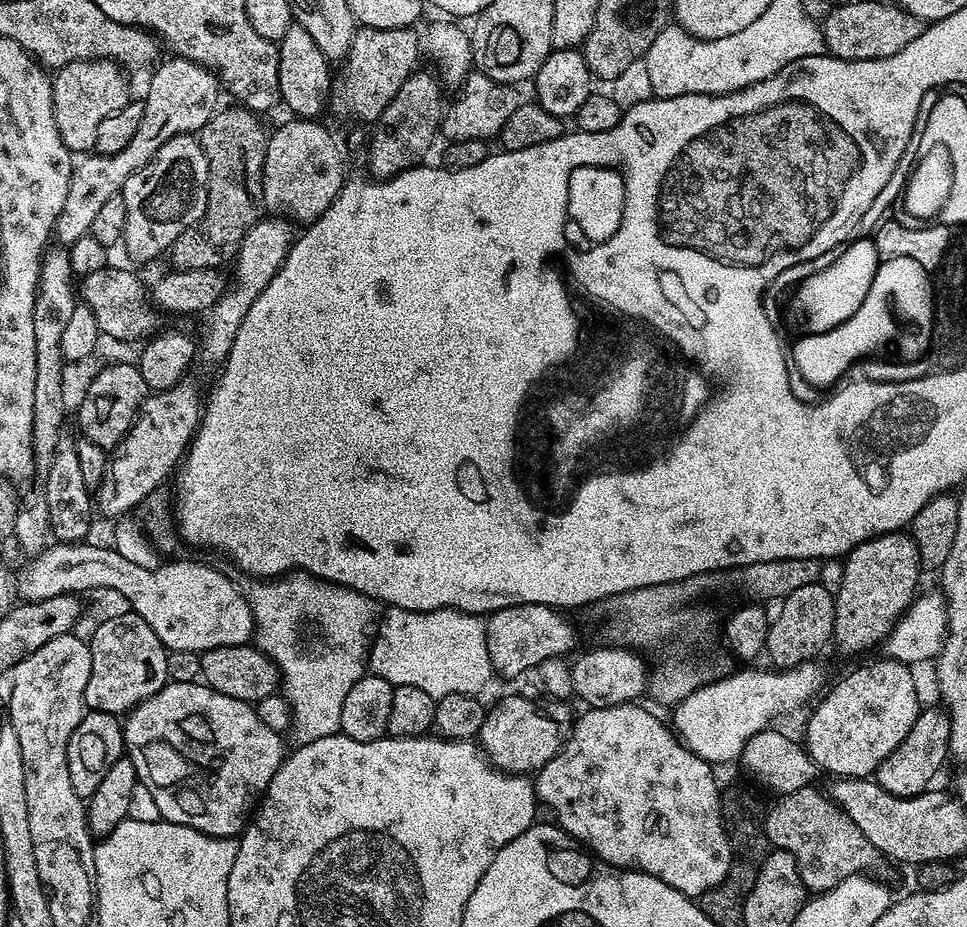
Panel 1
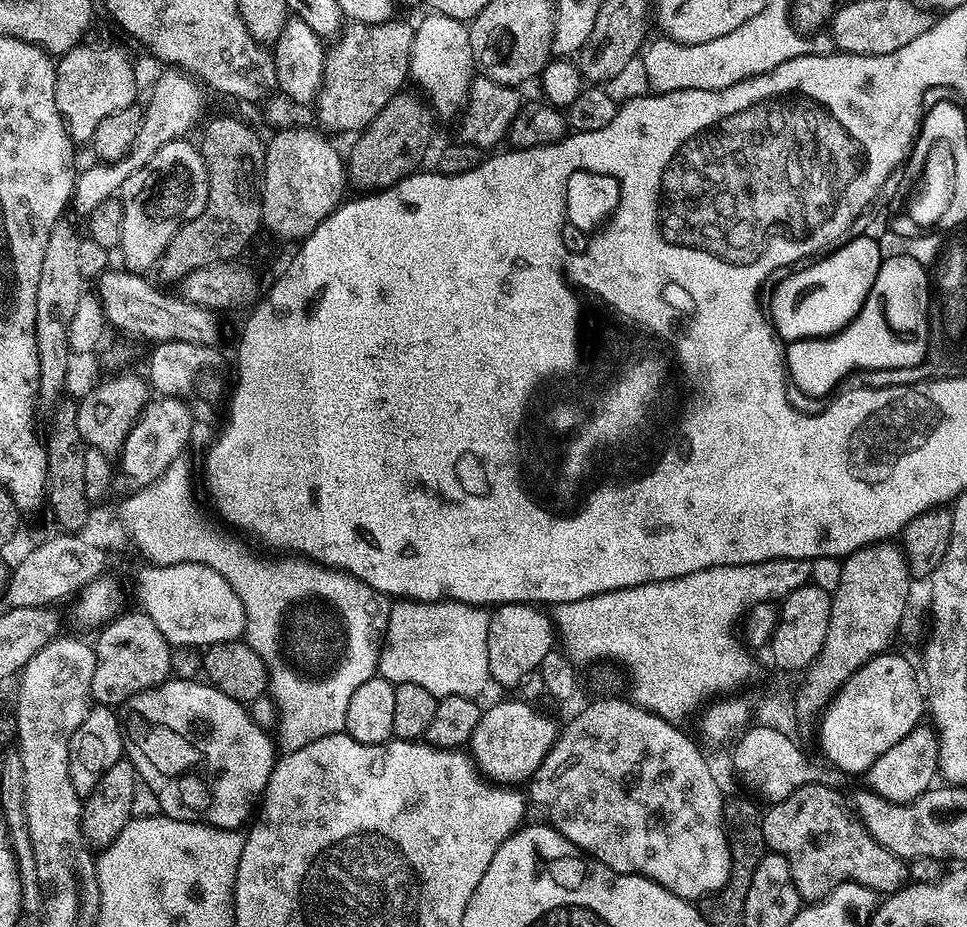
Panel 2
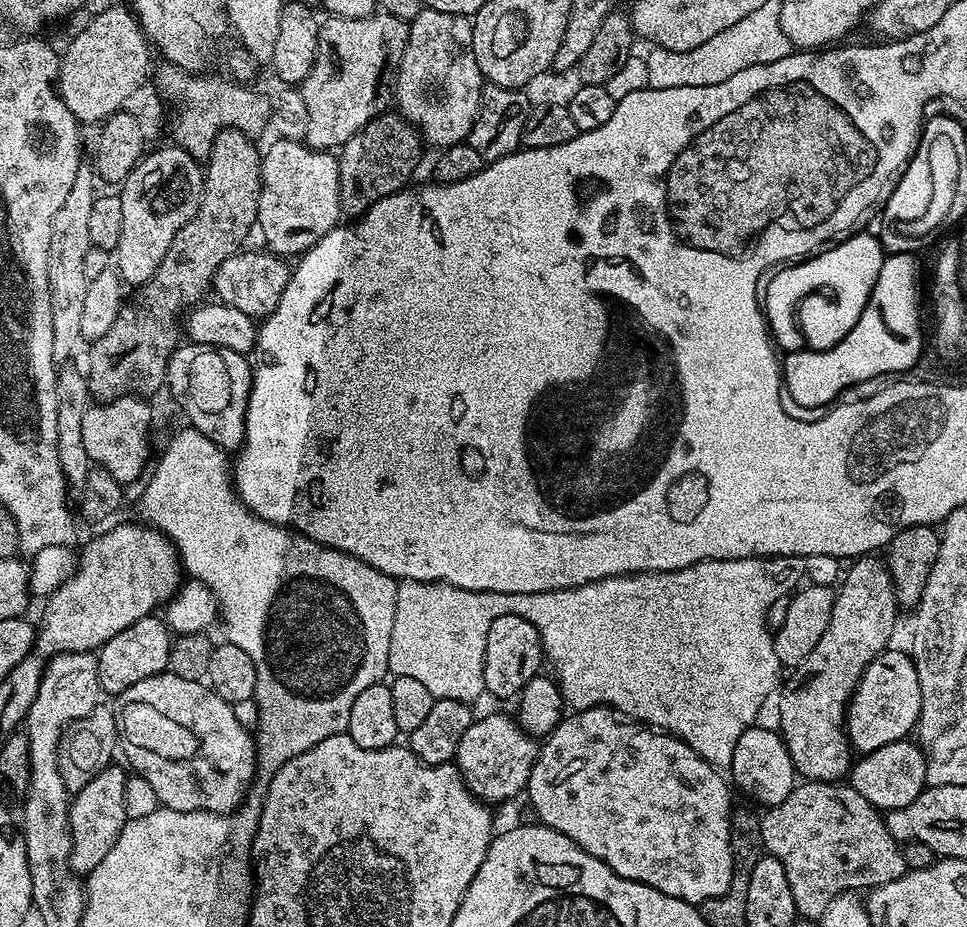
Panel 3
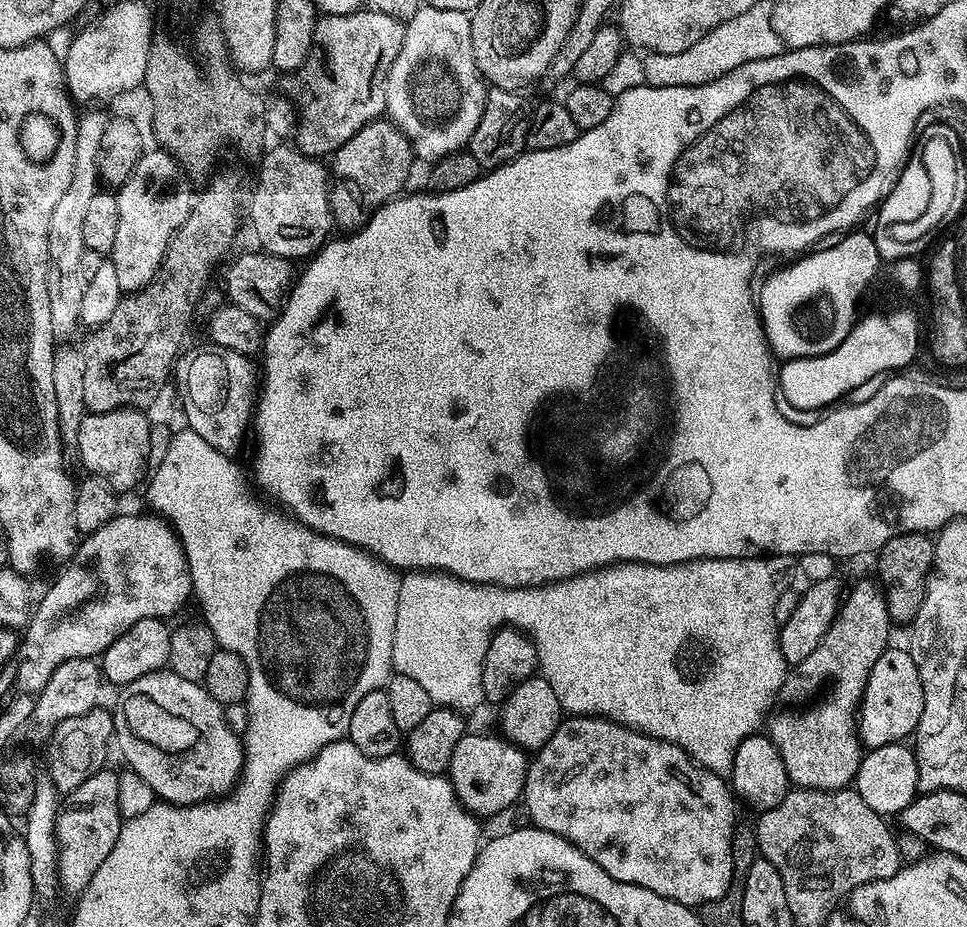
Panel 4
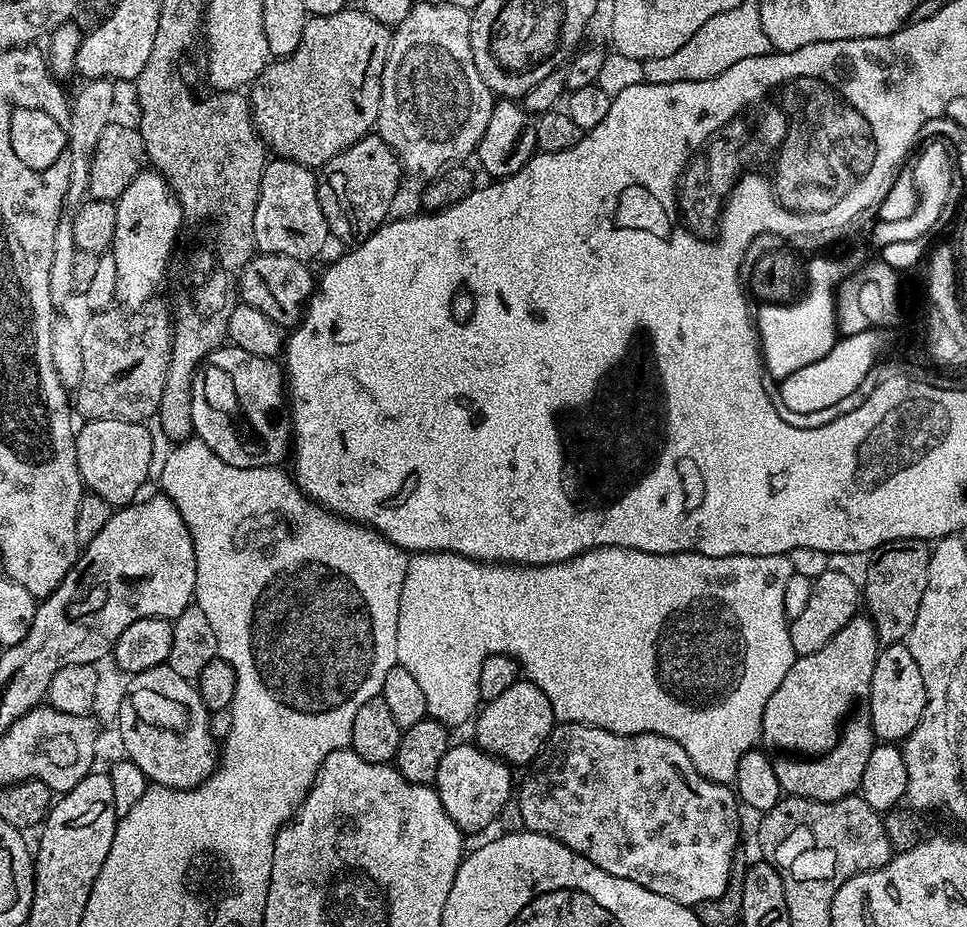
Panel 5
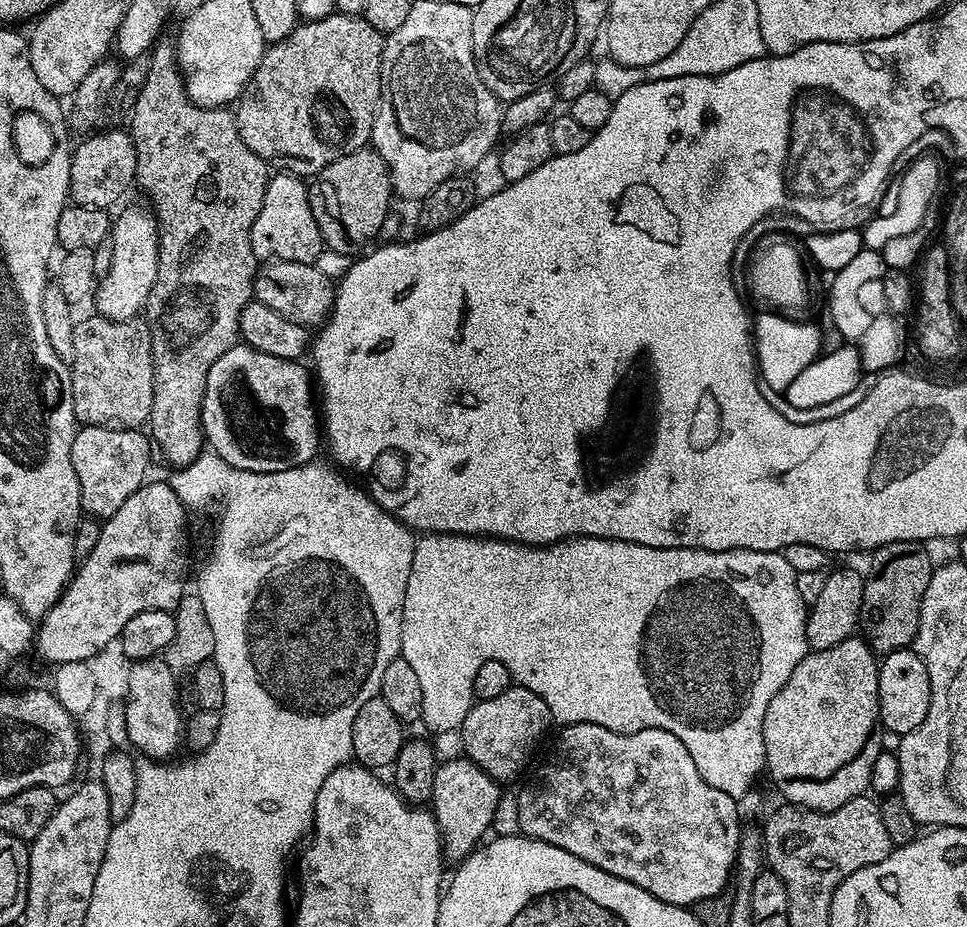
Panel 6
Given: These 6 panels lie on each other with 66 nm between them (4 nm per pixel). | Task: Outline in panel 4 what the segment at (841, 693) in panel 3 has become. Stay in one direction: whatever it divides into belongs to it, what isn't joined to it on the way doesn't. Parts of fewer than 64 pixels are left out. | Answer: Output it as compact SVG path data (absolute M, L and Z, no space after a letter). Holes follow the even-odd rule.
M860 580L849 592L847 589L830 630L826 630L826 638L818 642L818 650L802 658L802 662L789 671L774 701L775 708L767 721L766 732L785 764L789 781L796 788L832 792L853 783L862 757L862 741L858 731L860 702L864 699L866 682L870 678L870 670L874 670L874 662L878 662L880 655L890 647L888 628L890 621L883 593L873 581L871 584L868 580Z

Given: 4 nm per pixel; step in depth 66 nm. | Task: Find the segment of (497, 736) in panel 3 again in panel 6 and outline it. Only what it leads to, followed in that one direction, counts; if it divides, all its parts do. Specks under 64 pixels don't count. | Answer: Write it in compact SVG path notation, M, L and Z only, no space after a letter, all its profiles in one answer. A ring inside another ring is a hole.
M459 759L445 764L443 761L437 767L430 801L430 811L440 827L440 839L444 841L444 859L448 862L466 859L489 835L502 795L501 785L491 780L474 761Z

